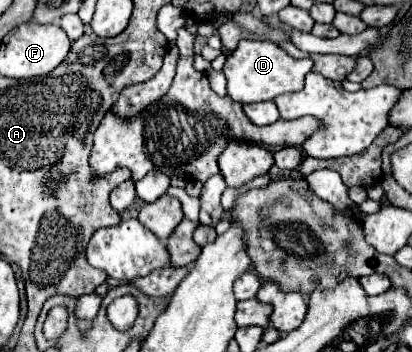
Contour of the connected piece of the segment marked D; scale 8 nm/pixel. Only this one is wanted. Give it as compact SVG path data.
M245 40L245 42L239 42L237 50L227 58L223 66L223 74L227 78L227 94L235 102L245 104L243 110L247 118L255 126L269 126L279 120L279 110L275 102L263 102L263 100L273 100L275 96L287 94L287 92L299 92L303 88L303 78L311 68L313 68L311 58L295 60L273 42Z

